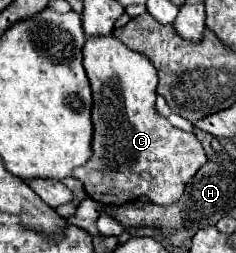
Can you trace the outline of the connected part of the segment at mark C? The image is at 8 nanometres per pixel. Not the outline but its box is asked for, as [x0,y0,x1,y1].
[73,34,207,206]

